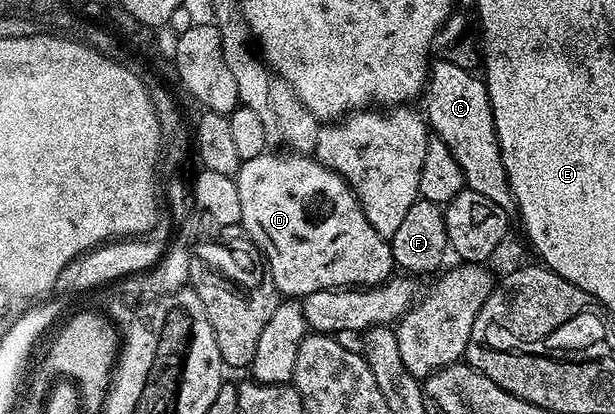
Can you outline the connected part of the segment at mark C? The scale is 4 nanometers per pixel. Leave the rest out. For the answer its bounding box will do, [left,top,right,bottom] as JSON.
[424,58,515,210]

